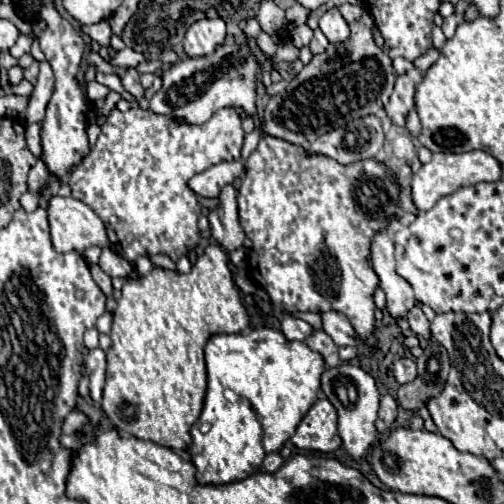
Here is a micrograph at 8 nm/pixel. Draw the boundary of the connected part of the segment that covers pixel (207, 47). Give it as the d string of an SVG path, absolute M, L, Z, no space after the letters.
M204 18L194 22L184 36L184 52L188 56L206 56L216 50L226 38L226 24L222 18Z

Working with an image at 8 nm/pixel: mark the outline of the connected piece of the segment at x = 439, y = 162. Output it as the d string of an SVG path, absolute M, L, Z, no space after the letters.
M470 150L464 154L434 154L428 164L424 164L412 176L412 198L420 212L430 210L442 196L454 194L458 188L474 186L478 182L498 182L502 176L500 162L484 150Z

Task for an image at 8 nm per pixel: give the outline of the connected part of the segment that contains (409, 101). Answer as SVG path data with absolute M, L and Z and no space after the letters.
M408 74L398 76L394 92L390 96L388 106L384 108L392 124L404 128L406 126L406 116L414 108L414 82L410 80Z

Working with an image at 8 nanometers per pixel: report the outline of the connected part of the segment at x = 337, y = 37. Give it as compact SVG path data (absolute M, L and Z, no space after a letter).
M330 8L322 18L320 18L320 30L330 42L342 42L350 36L350 28L346 20L342 18L338 8Z

